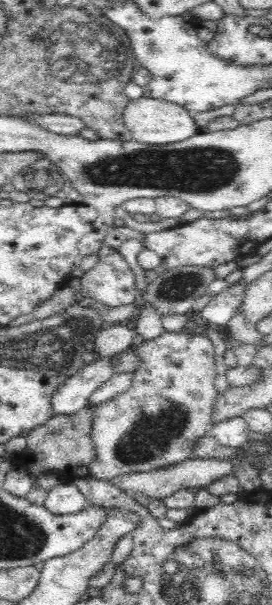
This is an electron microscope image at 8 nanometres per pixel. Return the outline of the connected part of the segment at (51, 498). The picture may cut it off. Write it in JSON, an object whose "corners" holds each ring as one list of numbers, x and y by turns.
{"corners":[[60,484,47,492,43,507,54,516,74,514,87,505,84,495,75,487]]}

